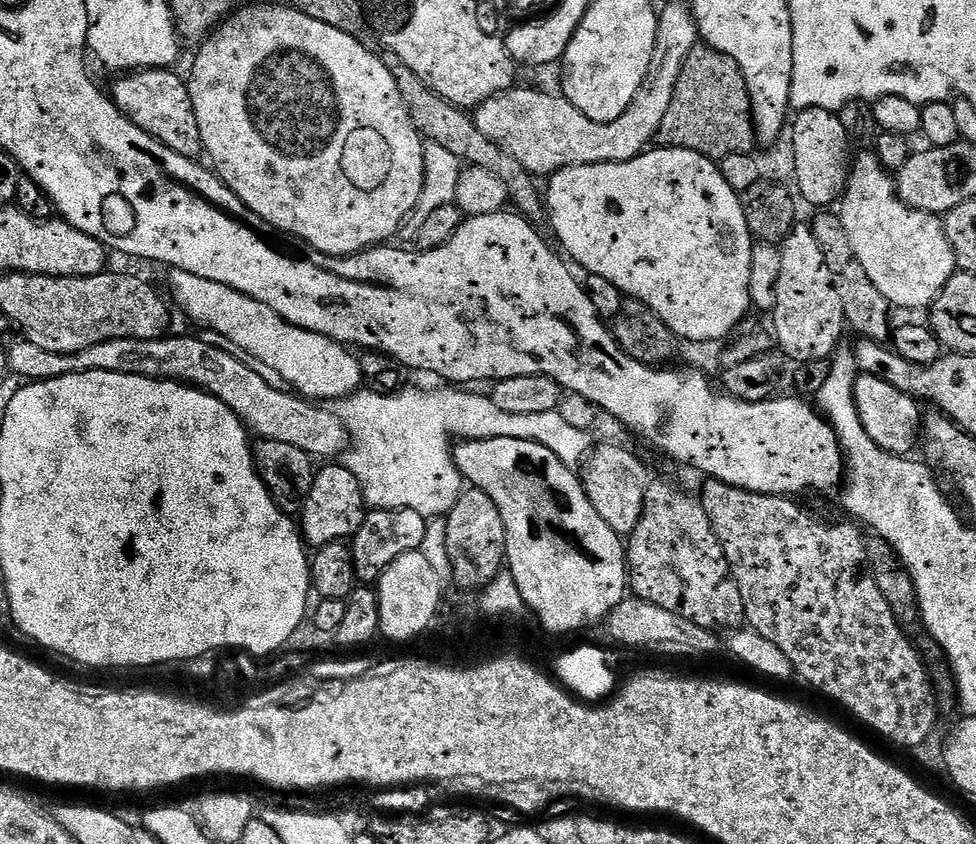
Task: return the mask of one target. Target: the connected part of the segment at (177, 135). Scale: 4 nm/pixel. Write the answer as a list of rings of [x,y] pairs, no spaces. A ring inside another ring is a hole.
[[[141,68],[135,72],[115,77],[110,95],[120,107],[120,113],[134,126],[138,126],[150,138],[162,142],[174,154],[182,154],[191,160],[200,160],[205,155],[202,130],[198,130],[198,118],[194,118],[194,102],[190,98],[188,81],[176,70],[166,68]]]

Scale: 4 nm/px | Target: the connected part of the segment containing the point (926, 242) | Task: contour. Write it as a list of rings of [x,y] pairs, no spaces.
[[[870,150],[862,153],[860,157],[855,157],[848,185],[838,201],[838,215],[858,262],[862,262],[862,270],[866,270],[870,282],[874,282],[874,286],[878,286],[878,290],[886,294],[889,304],[897,309],[927,309],[957,271],[956,255],[944,233],[943,219],[939,215],[911,208],[901,202],[896,194],[893,173],[880,164],[875,151]]]

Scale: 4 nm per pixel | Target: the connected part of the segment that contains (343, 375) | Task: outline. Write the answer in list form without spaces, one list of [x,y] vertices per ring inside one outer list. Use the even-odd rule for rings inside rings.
[[[173,271],[166,284],[172,287],[177,306],[194,323],[209,328],[210,331],[199,333],[203,343],[228,351],[239,350],[250,358],[251,369],[260,378],[265,378],[274,389],[288,387],[293,393],[313,402],[330,402],[326,400],[340,400],[350,395],[356,387],[361,387],[359,359],[355,355],[352,357],[348,353],[351,351],[337,340],[302,330],[286,322],[286,318],[274,314],[270,306],[262,306],[262,302],[238,290],[230,290],[230,286],[210,282],[194,274]]]

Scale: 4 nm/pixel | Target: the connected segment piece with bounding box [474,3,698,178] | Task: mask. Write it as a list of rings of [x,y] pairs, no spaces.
[[[687,3],[668,4],[665,8],[661,7],[658,12],[658,34],[656,35],[652,69],[648,72],[648,77],[645,78],[644,85],[641,86],[634,102],[630,102],[626,114],[622,114],[622,118],[609,124],[599,124],[586,118],[586,114],[582,114],[582,110],[578,110],[578,106],[574,106],[562,94],[556,93],[555,96],[552,92],[535,92],[532,88],[513,86],[507,92],[482,102],[479,108],[475,109],[476,126],[478,130],[482,130],[482,134],[486,134],[486,138],[490,138],[495,144],[502,146],[502,150],[506,150],[506,154],[518,158],[518,162],[522,162],[522,166],[536,178],[551,177],[553,172],[570,166],[613,164],[614,162],[633,160],[655,141],[656,131],[662,126],[662,118],[666,118],[666,110],[674,98],[676,83],[682,74],[686,58],[691,54],[692,49],[697,47],[697,44],[696,19],[692,16],[691,7]]]

